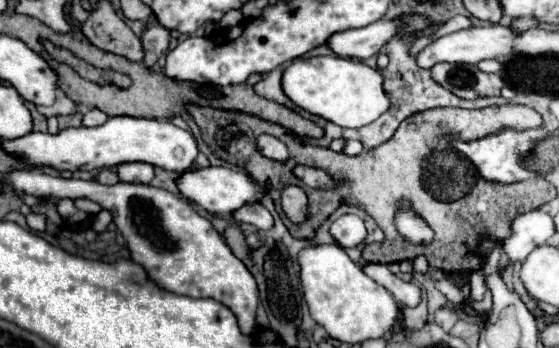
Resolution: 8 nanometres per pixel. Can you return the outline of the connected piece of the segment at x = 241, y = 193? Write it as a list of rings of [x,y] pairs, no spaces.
[[[209,166],[209,168],[203,168],[203,170],[181,174],[181,178],[177,180],[177,186],[179,186],[179,190],[185,198],[193,200],[195,204],[205,208],[207,212],[211,212],[211,214],[231,214],[245,204],[261,202],[263,196],[269,194],[271,180],[267,180],[265,186],[261,186],[245,172],[235,172],[235,170],[229,170],[229,168],[223,168],[223,166],[219,166],[219,168]]]

